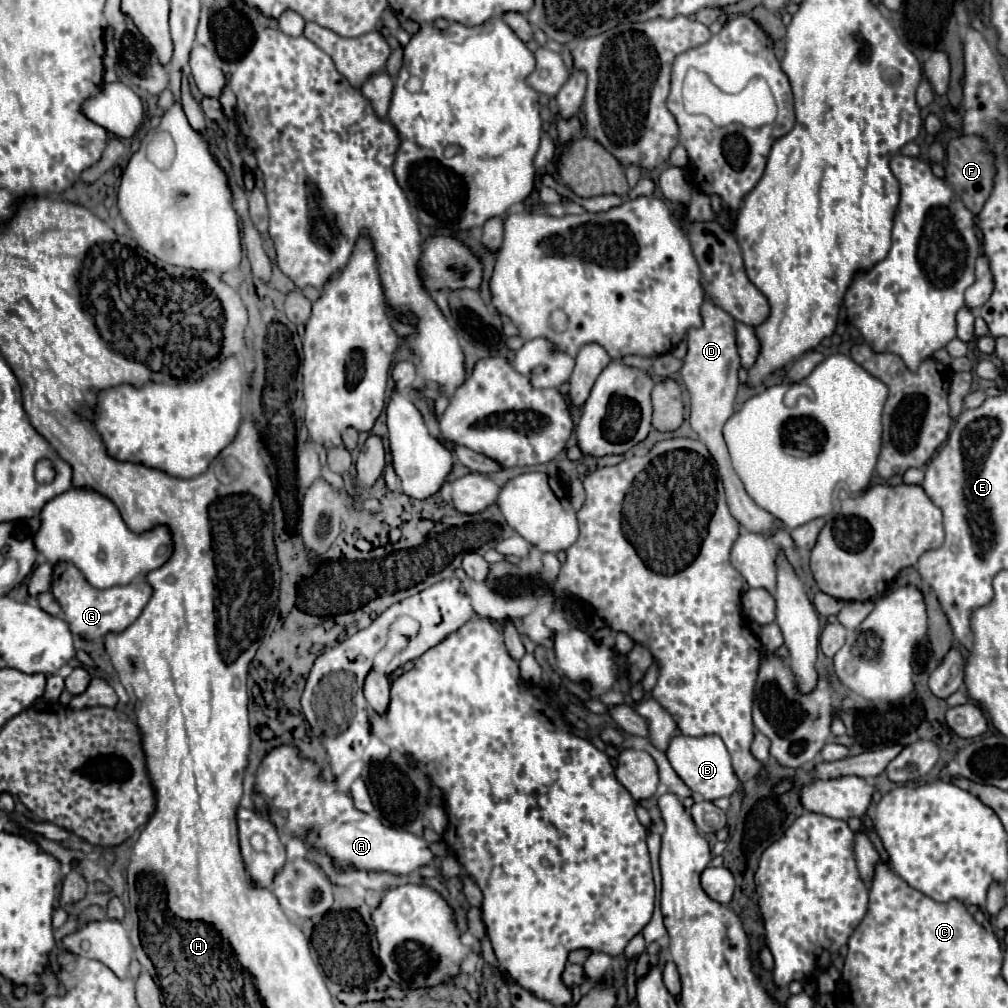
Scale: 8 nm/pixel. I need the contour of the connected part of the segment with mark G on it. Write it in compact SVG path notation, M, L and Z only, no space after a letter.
M57 563L53 567L51 593L63 607L63 615L71 627L71 633L85 639L97 639L97 637L107 635L109 631L119 633L125 627L129 627L141 615L153 589L147 581L135 579L127 585L115 585L115 587L99 591L81 575L81 571L73 563Z

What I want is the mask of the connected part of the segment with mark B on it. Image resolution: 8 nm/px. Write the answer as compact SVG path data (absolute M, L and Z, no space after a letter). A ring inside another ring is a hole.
M675 735L665 751L671 767L675 773L683 779L683 783L697 795L701 795L705 801L717 801L721 797L731 797L741 781L737 779L729 751L725 743L721 743L721 737L717 735L705 735L705 737L685 737L685 735Z

